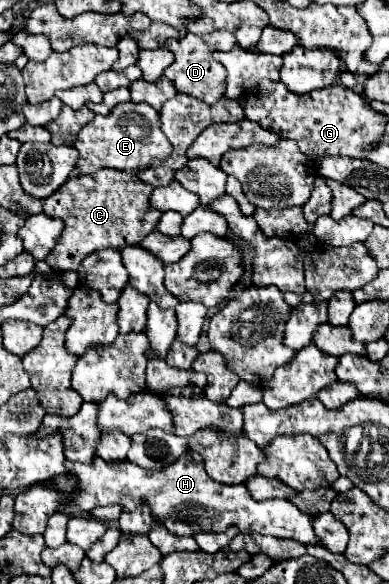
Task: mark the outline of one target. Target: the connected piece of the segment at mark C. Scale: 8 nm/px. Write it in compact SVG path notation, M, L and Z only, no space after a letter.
M98 170L96 174L70 178L56 194L44 200L44 214L62 218L64 230L60 242L48 254L46 262L60 272L78 270L80 262L104 248L122 248L136 246L146 234L150 234L158 220L160 212L148 206L152 186L142 182L138 176L130 176L118 170Z

